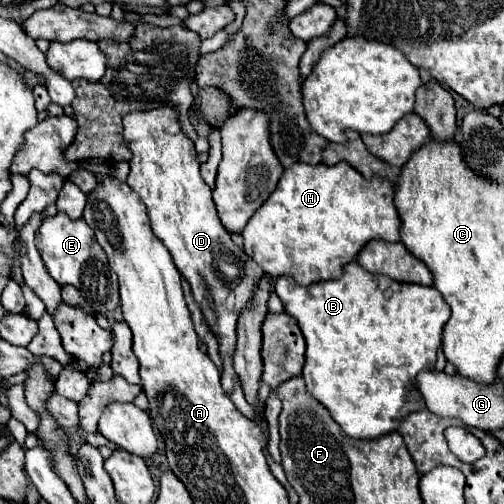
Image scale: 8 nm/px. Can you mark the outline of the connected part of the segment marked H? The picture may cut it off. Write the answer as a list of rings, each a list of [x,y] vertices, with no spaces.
[[[299,162],[283,172],[275,192],[247,222],[243,238],[245,254],[255,260],[265,274],[273,278],[281,274],[293,276],[303,286],[339,278],[345,264],[357,254],[357,262],[369,272],[385,274],[397,282],[429,286],[433,282],[431,270],[397,242],[401,238],[399,228],[401,222],[397,218],[393,184],[389,180],[381,180],[381,176],[365,180],[345,162],[333,166],[307,166]]]

